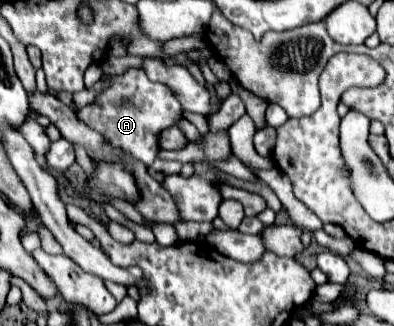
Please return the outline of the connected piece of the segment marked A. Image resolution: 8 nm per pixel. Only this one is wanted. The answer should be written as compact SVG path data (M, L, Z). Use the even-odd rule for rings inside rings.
M130 68L122 76L110 76L112 86L98 96L98 104L86 106L78 112L78 118L102 132L110 146L122 148L150 166L158 154L158 132L172 126L182 116L180 102L164 84L150 82L140 68Z

